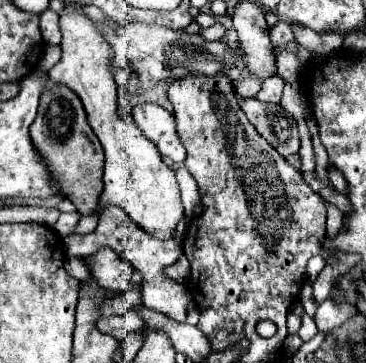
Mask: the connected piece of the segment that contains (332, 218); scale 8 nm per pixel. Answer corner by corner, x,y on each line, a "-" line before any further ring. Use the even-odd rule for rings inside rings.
323,200
323,202
327,206
327,232
325,232
325,240
333,242
337,238
337,234
339,234
339,228
341,228
341,222
343,222
343,212
337,206
333,206
331,202
327,202
327,200

